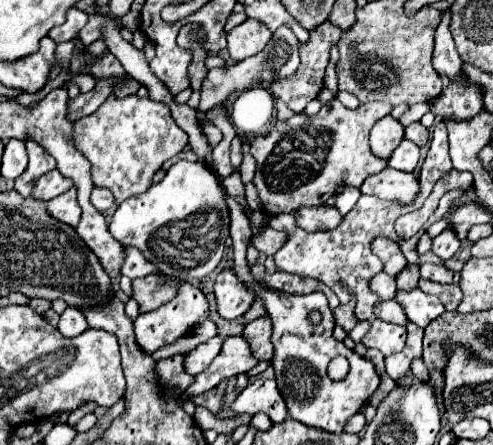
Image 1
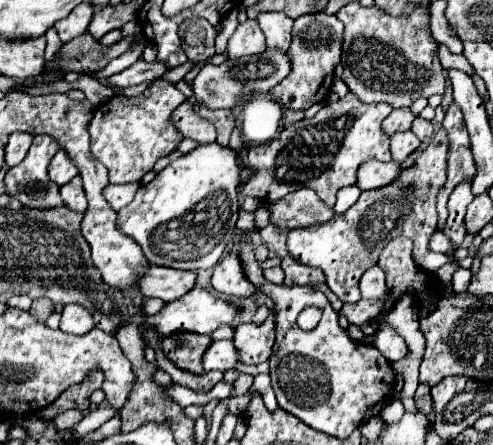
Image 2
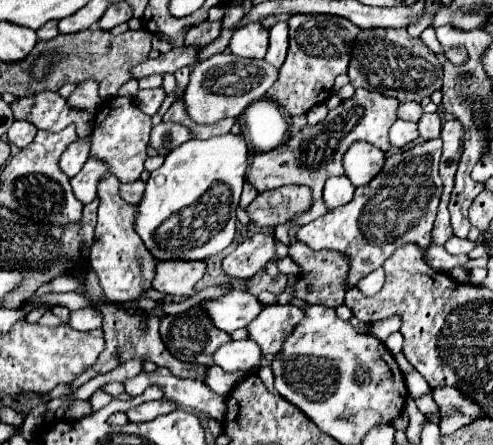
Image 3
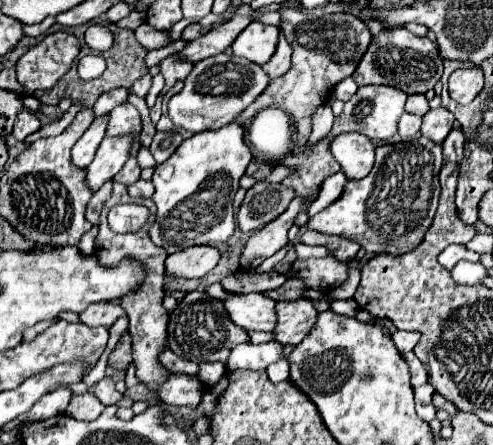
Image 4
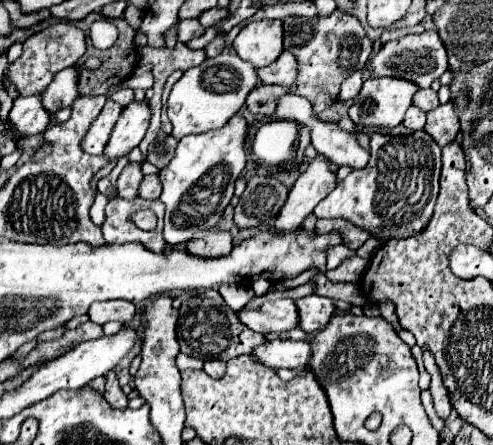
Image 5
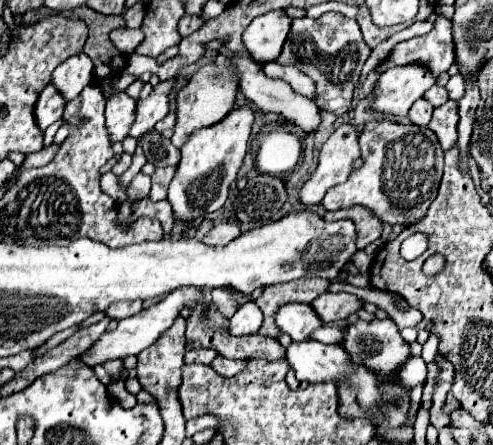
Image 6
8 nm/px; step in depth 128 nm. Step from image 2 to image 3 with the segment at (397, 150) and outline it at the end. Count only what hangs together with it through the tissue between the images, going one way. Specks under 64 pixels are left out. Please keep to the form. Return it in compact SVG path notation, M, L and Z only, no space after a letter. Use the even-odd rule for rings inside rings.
M396 120L390 128L390 144L392 146L404 146L412 140L418 138L418 128L416 122L408 122L408 120Z

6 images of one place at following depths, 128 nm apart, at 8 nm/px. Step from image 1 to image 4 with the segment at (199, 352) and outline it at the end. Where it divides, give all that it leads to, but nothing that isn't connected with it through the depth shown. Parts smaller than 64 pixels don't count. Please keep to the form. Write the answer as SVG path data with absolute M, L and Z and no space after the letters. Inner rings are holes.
M276 342L268 344L238 344L232 348L230 358L228 358L228 368L250 368L250 370L266 370L272 362L278 362L286 358L284 346Z

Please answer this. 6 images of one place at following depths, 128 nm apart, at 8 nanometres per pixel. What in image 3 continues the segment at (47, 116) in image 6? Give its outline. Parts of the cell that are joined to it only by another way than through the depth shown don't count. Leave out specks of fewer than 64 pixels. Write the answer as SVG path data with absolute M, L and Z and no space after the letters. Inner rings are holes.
M18 120L18 122L14 122L12 128L8 130L8 142L14 144L14 146L18 146L18 148L24 148L28 142L34 140L36 132L38 132L38 128L36 128L34 124L30 124L30 122L26 122L26 120L24 120L24 122Z

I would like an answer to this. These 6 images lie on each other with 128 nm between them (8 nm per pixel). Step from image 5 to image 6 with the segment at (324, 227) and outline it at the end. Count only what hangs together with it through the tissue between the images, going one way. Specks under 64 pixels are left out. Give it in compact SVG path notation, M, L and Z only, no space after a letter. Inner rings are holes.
M364 206L336 210L336 212L326 212L324 218L326 220L350 218L356 224L356 230L358 230L358 240L356 240L358 250L364 250L368 244L378 240L380 234L382 234L382 228L384 228L384 222L376 220L376 216L372 216L372 212L368 212L368 208L364 208Z

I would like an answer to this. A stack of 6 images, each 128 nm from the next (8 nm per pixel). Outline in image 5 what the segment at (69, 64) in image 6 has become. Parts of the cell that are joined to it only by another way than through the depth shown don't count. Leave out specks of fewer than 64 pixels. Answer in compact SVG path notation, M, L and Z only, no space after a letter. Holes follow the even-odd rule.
M64 68L60 74L54 76L54 82L46 88L42 104L44 108L54 114L62 108L68 108L76 98L78 98L78 88L76 88L76 76L80 76L80 68Z

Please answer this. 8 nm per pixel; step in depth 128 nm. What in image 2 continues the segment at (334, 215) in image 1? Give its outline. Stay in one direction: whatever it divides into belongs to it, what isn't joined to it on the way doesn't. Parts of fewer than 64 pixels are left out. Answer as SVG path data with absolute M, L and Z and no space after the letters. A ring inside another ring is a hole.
M298 188L276 204L268 204L268 212L270 222L284 230L306 228L326 222L334 216L334 210L322 204L322 200L316 196L316 192L312 192L312 188Z

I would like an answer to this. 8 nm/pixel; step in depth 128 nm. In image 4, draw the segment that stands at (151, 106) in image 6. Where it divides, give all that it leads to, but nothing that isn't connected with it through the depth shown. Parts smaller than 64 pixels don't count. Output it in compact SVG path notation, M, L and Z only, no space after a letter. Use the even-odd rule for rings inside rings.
M106 136L88 166L86 182L92 190L98 190L106 180L114 178L126 164L128 152L132 148L132 136Z

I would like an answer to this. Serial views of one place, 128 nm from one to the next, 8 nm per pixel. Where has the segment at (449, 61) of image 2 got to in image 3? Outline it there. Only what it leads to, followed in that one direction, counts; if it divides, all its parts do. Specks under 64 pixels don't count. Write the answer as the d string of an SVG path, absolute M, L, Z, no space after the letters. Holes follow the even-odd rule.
M426 28L426 30L420 34L420 40L422 40L432 52L436 52L436 54L442 52L442 46L440 46L440 42L436 40L436 32L434 32L432 28Z

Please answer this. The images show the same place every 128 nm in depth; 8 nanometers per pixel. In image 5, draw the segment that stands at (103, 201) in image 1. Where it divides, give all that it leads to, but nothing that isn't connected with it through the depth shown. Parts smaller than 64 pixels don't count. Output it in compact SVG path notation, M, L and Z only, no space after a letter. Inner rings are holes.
M158 174L144 176L144 180L140 184L140 198L156 200L158 196L160 196L160 176Z

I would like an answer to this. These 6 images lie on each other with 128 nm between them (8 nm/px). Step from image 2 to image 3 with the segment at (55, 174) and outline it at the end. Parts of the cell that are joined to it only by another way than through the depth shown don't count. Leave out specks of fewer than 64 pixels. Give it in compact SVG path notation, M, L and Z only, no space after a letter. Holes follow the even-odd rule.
M76 140L64 150L64 154L60 158L60 168L64 174L68 174L72 178L82 170L82 166L86 164L88 158L90 158L88 140Z

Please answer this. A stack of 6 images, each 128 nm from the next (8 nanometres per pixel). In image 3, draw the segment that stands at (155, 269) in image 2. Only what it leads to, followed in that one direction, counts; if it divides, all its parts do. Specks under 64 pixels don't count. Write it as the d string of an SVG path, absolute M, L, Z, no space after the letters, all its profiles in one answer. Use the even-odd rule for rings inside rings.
M162 260L152 286L170 296L190 296L204 272L206 260Z

